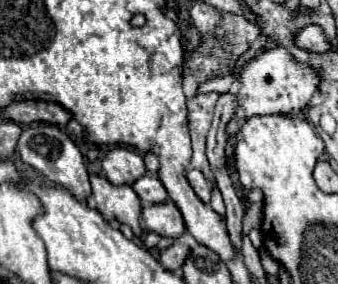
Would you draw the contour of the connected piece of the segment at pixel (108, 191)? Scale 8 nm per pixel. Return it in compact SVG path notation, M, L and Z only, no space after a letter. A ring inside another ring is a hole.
M91 176L93 194L87 200L89 208L95 208L103 214L105 220L119 220L127 224L135 236L141 236L141 216L139 208L143 208L139 196L131 186L113 186L103 176Z

